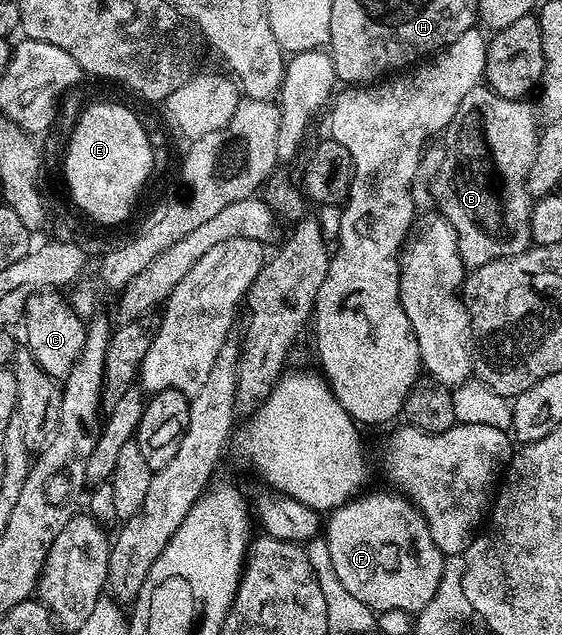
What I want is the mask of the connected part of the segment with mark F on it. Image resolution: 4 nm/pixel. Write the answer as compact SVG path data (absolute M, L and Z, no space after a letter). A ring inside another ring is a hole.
M393 491L390 492L374 492L371 496L366 496L367 494L359 494L346 504L341 504L339 508L336 508L333 512L329 513L327 520L330 521L328 521L327 524L325 521L324 539L328 546L328 552L331 554L332 569L335 571L335 577L339 580L340 586L344 586L344 589L347 590L349 594L352 594L352 597L359 599L364 606L370 608L375 614L392 610L393 608L411 614L417 614L424 611L425 608L429 606L429 603L432 601L432 596L436 594L437 587L440 585L444 557L441 550L436 546L436 542L432 542L432 534L428 530L428 522L423 518L419 508L414 507L405 496L395 494Z

